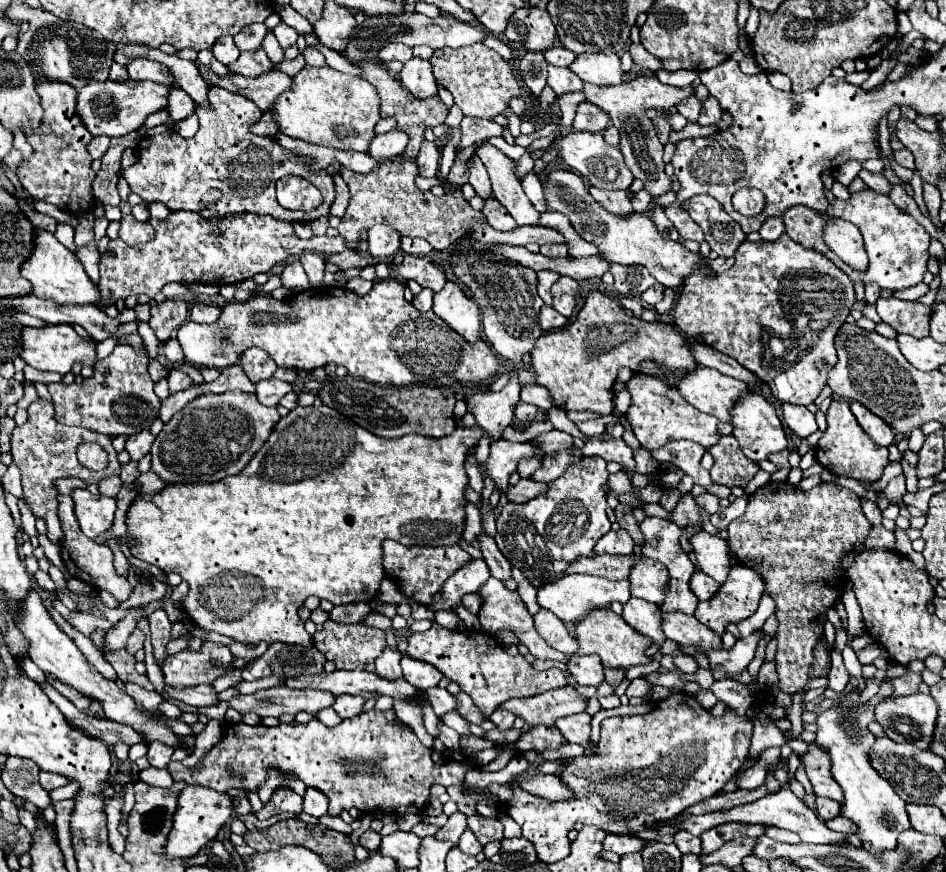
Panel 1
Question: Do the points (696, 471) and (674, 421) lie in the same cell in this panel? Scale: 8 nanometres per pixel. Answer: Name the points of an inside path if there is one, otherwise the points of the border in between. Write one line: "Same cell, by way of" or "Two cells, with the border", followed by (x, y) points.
Two cells, with the border (651, 451), (664, 447), (671, 441), (681, 439), (696, 441), (705, 447), (706, 450)

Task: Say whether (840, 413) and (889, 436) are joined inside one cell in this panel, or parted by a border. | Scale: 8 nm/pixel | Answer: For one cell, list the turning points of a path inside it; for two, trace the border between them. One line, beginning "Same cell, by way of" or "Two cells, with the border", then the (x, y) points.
Two cells, with the border (849, 401), (852, 414), (856, 417), (856, 422), (863, 428), (863, 431), (875, 443), (888, 447)

